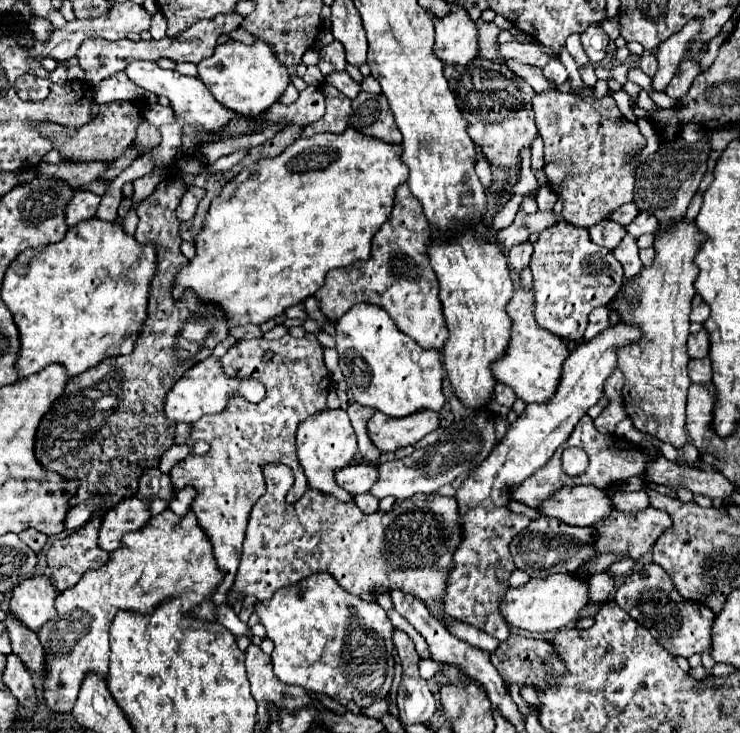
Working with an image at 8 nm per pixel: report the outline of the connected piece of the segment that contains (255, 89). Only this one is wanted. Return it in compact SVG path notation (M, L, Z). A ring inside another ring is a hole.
M258 37L252 45L240 41L228 41L224 45L218 45L212 57L198 63L198 77L206 83L218 103L246 117L260 115L266 107L276 103L290 85L288 67L278 61L270 43Z

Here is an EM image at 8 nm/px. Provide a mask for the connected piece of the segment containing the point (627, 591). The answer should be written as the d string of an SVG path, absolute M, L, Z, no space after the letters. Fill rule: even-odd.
M646 565L638 571L632 571L628 579L616 589L614 601L640 625L644 625L652 637L662 643L662 647L678 657L692 657L694 653L702 653L712 643L712 625L714 625L714 611L702 603L682 599L682 595L676 591L670 575L660 565Z

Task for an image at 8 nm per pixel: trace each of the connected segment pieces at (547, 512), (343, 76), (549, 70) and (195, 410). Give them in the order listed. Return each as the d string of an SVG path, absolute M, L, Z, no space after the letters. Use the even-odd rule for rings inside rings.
M562 487L540 505L544 517L556 517L568 525L594 527L616 511L610 495L598 487Z
M336 71L336 73L330 73L324 77L326 83L334 85L338 91L342 91L346 97L350 99L356 99L356 95L360 93L360 85L346 73L346 71Z
M550 59L548 61L548 65L544 67L544 75L548 77L548 79L552 79L556 85L560 85L560 83L564 83L566 79L568 79L568 73L566 73L566 67L562 65L562 61L560 59Z
M210 355L208 359L200 361L192 369L188 369L172 387L172 391L164 399L164 413L174 423L196 423L204 415L220 413L226 407L226 399L230 391L238 391L244 395L250 403L260 403L264 399L264 385L258 381L236 381L232 377L226 377L220 367L220 359Z

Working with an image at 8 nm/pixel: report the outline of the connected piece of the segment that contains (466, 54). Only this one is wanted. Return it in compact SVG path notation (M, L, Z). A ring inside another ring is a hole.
M450 3L452 9L444 17L432 15L436 29L434 53L444 63L468 63L478 55L478 27L460 3Z

